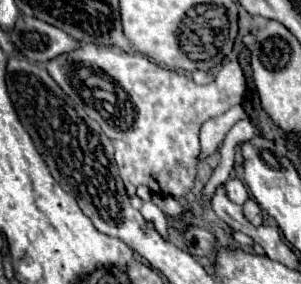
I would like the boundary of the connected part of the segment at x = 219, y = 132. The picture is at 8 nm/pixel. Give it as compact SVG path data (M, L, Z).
M232 106L228 112L224 112L216 118L210 118L200 130L200 144L202 144L200 158L206 158L214 150L218 150L218 146L222 144L222 140L228 134L228 130L242 118L248 118L248 114L242 110L242 106Z

